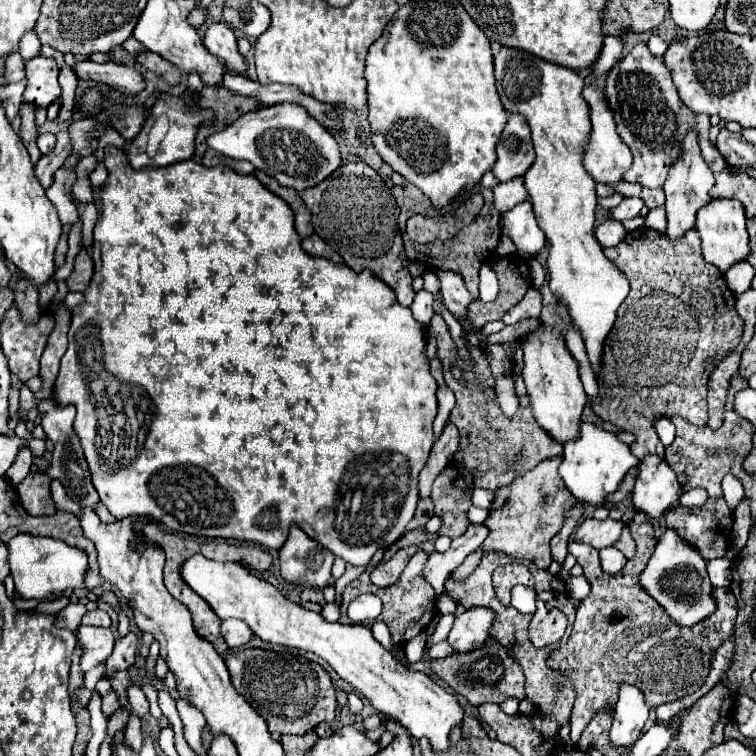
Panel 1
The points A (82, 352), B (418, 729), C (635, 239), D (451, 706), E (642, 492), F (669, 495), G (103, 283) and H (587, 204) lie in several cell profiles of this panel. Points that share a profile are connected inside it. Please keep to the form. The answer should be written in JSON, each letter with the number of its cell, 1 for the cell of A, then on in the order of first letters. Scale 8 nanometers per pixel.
{"A":1,"B":2,"C":3,"D":2,"E":4,"F":4,"G":1,"H":5}

